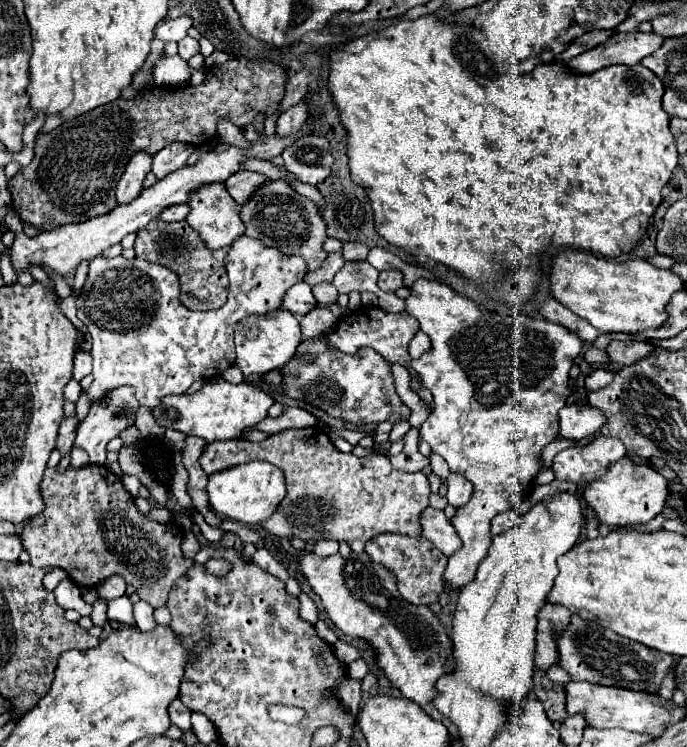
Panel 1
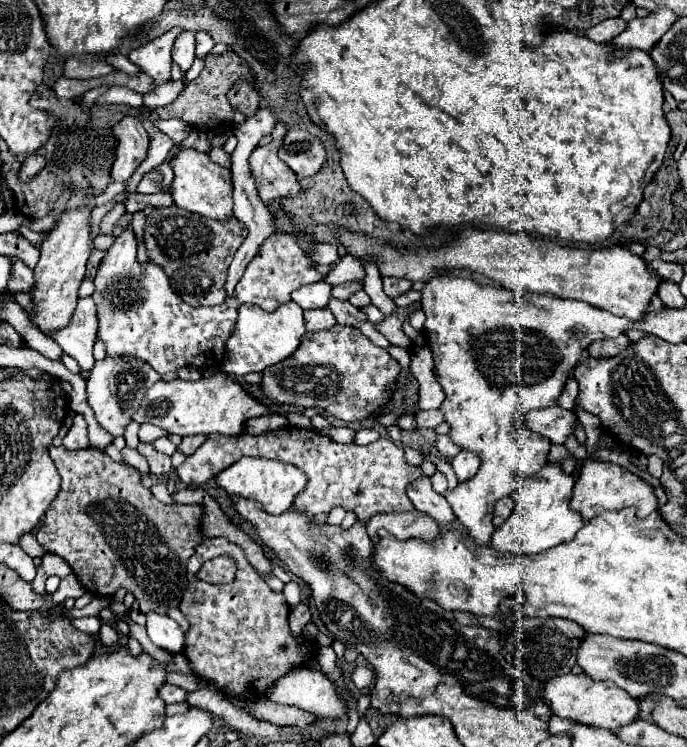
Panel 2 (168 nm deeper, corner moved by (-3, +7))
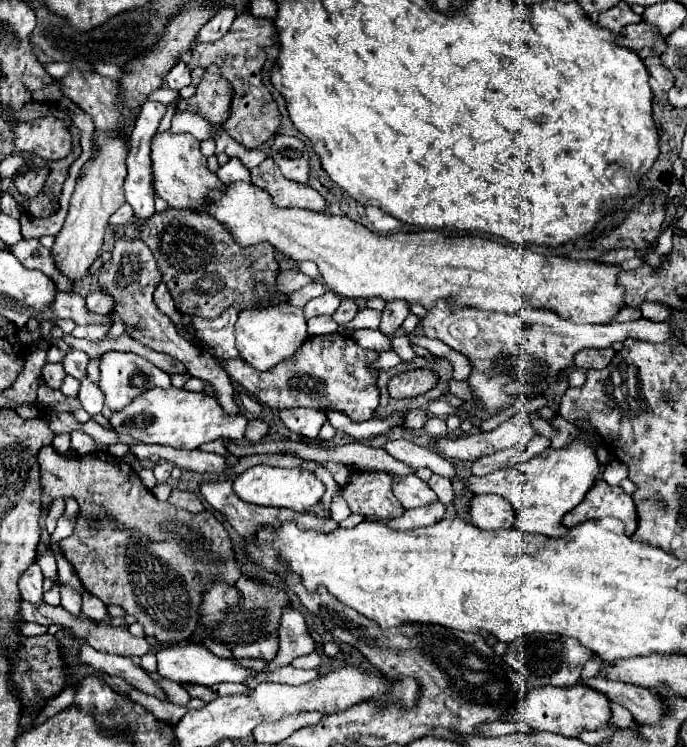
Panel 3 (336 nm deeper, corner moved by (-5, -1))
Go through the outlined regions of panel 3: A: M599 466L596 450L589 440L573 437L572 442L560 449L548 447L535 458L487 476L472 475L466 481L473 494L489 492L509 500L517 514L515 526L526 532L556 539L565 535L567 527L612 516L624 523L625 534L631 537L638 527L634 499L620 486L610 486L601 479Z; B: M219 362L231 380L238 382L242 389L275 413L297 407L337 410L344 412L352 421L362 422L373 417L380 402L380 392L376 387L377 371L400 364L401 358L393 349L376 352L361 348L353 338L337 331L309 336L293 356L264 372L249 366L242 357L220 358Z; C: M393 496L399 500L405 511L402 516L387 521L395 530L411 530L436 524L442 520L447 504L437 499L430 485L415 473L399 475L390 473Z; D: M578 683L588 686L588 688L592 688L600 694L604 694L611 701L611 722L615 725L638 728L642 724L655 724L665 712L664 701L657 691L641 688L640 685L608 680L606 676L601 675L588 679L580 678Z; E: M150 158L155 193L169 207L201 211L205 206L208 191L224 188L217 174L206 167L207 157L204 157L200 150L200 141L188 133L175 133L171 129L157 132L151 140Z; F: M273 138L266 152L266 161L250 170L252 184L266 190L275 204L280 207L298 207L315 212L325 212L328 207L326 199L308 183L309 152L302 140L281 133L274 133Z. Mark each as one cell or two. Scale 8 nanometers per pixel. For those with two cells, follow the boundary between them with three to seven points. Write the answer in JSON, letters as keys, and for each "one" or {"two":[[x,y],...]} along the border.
{"A":{"two":[[599,478],[587,490],[583,498],[561,519],[561,522],[566,527]]},"B":{"two":[[378,352],[375,359],[367,365],[376,371]]},"C":{"two":[[436,499],[415,508],[405,509]]},"D":{"two":[[611,702],[614,701],[623,705],[631,713],[638,725]]},"E":"one","F":{"two":[[267,157],[273,161],[279,171],[288,179],[307,183]]}}

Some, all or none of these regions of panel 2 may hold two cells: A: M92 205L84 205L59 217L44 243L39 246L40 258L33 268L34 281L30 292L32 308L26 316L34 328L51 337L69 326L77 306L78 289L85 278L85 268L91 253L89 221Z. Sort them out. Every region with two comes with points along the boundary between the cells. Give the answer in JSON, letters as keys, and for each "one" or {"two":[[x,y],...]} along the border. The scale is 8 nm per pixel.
{"A":"one"}

